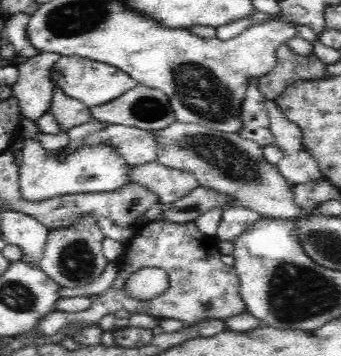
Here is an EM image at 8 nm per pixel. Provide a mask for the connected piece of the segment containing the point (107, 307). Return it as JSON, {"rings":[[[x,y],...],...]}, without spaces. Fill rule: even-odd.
{"rings":[[[167,219],[147,221],[139,227],[137,235],[128,241],[128,247],[116,261],[118,277],[112,287],[95,295],[92,306],[80,312],[54,311],[34,328],[41,335],[56,335],[62,327],[83,323],[83,325],[98,326],[98,322],[106,315],[126,310],[130,314],[140,313],[152,315],[158,319],[177,319],[185,325],[196,325],[205,320],[226,320],[242,314],[247,306],[240,296],[240,279],[234,266],[225,265],[221,261],[221,253],[217,248],[215,237],[208,237],[196,227],[195,222],[172,223]],[[144,267],[158,267],[168,273],[170,288],[161,297],[148,302],[130,298],[125,292],[128,279],[144,269]]]}

